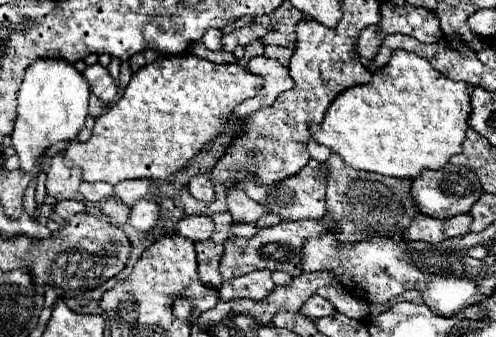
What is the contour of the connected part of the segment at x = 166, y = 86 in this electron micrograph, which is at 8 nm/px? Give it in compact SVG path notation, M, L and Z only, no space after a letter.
M191 53L181 57L161 55L153 63L133 73L123 97L95 119L89 141L69 143L65 151L65 165L81 167L83 181L107 181L111 185L117 185L125 179L165 179L177 169L185 167L191 157L209 145L215 135L225 129L233 107L249 97L255 97L261 87L263 79L249 73L241 65L217 65Z

